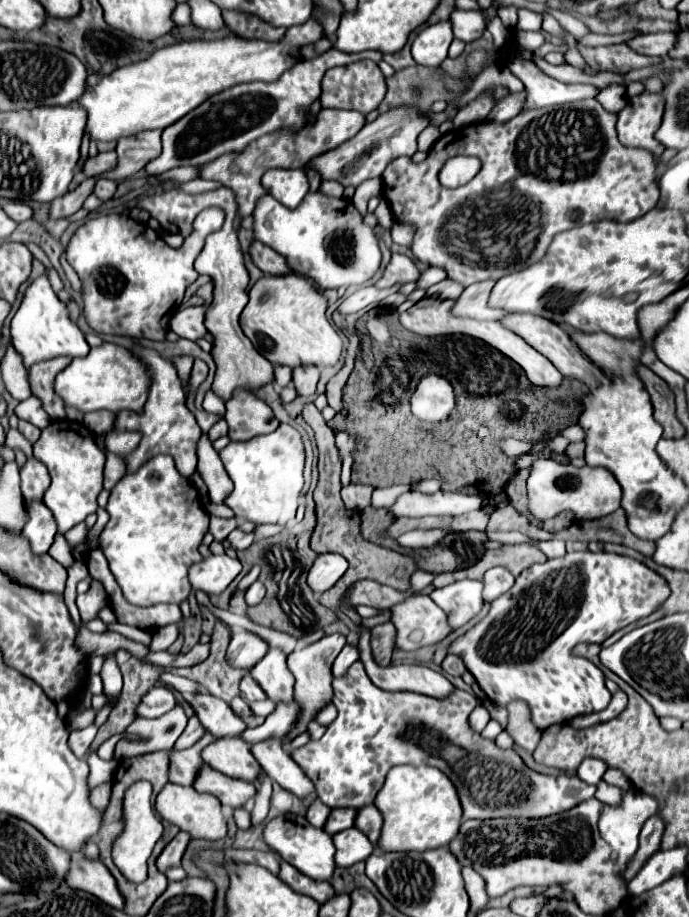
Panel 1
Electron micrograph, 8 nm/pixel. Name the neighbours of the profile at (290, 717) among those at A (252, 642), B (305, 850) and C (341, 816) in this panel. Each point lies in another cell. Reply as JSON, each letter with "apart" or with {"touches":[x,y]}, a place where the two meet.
{"A":"apart","B":"apart","C":"apart"}

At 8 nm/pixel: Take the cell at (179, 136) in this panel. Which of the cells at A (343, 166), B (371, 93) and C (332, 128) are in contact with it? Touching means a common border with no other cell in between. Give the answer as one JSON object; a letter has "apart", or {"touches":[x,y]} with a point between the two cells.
{"A":"apart","B":{"touches":[340,66]},"C":{"touches":[251,144]}}

